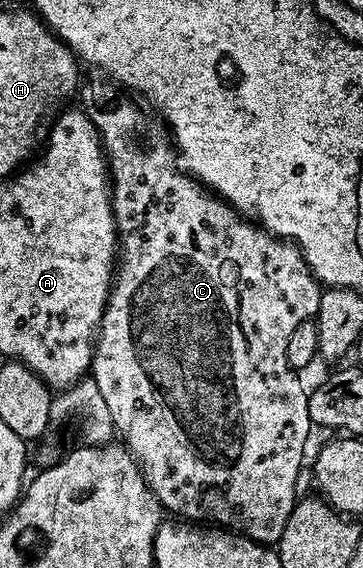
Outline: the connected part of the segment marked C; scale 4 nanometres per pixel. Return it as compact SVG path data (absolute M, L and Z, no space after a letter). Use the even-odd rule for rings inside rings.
M100 98L86 106L87 116L100 134L100 145L104 147L106 155L112 192L112 214L116 217L119 246L118 265L114 270L112 289L108 292L108 307L104 309L92 351L90 378L97 382L102 398L110 408L119 441L136 459L141 478L167 513L169 510L180 517L177 519L192 524L215 524L243 534L252 542L276 544L298 501L296 481L300 478L300 465L304 462L308 433L313 433L314 430L308 407L309 391L304 390L300 383L301 375L289 366L286 348L290 344L294 328L315 319L322 286L308 269L308 261L297 245L268 233L181 169L178 165L178 151L167 125L155 113L147 114L139 106L141 103L136 102L131 102L128 98Z

